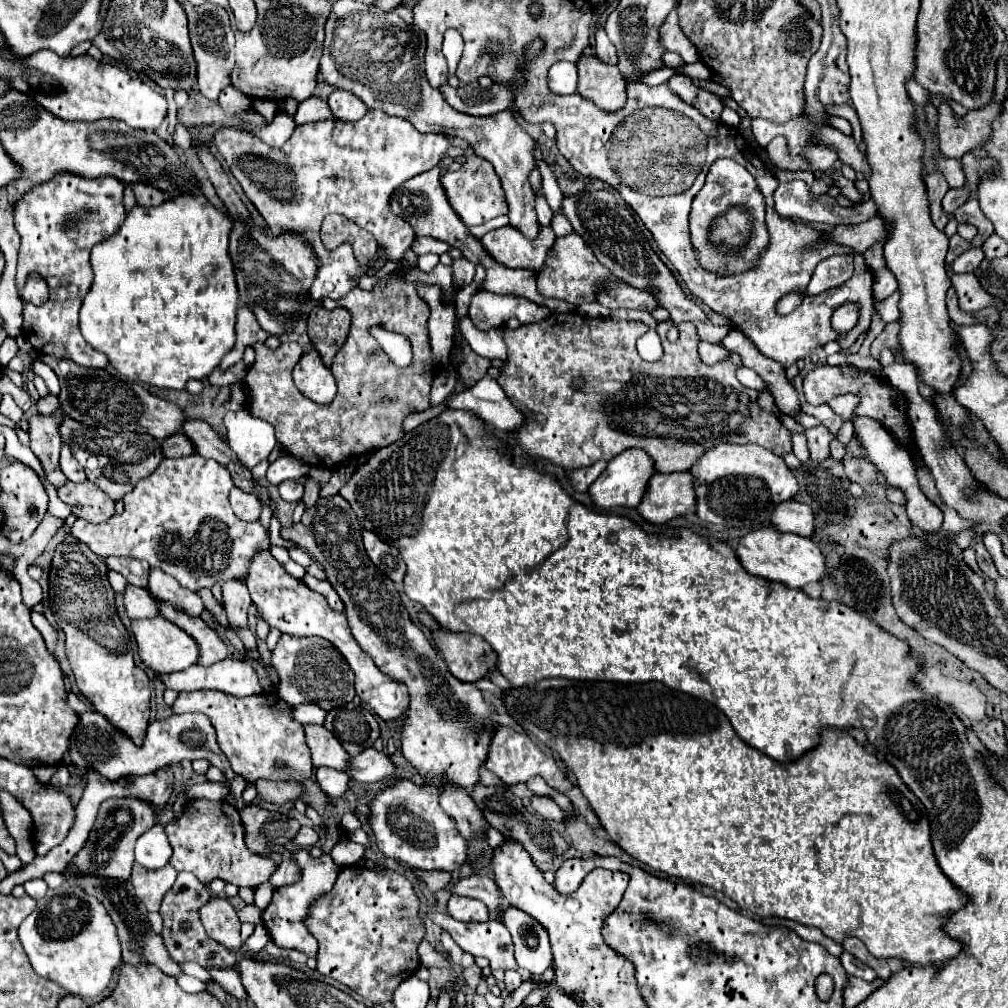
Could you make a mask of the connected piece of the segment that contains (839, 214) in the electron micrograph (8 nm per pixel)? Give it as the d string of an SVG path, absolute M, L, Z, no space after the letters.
M806 181L782 183L776 189L774 201L776 201L776 211L784 217L810 221L810 223L820 221L820 223L826 223L832 227L836 227L840 223L860 223L878 213L878 205L872 199L864 201L852 209L840 207L836 203L836 199L830 195L824 195L818 201L814 201L814 199L810 199Z

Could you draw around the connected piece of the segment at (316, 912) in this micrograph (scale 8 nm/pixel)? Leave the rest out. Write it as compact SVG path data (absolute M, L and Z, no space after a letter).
M362 865L342 867L332 891L328 891L324 897L318 897L308 909L304 925L308 925L308 931L318 941L318 973L340 981L370 1003L392 1001L394 989L420 965L418 943L424 939L420 901L412 883L404 875L382 865L376 869Z

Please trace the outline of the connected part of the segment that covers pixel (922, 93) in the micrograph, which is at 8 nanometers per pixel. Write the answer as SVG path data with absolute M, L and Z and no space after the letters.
M914 78L907 81L906 89L912 101L919 106L924 106L931 98L928 91L918 84Z

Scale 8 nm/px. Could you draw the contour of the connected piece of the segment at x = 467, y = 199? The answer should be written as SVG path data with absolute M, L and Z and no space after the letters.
M472 149L466 151L466 163L458 171L446 171L442 175L442 185L446 189L450 205L454 207L454 211L460 215L460 219L468 227L480 225L484 221L490 221L498 215L508 213L504 189L500 185L500 177L496 175L492 163L486 159L480 159L476 153L472 153Z

